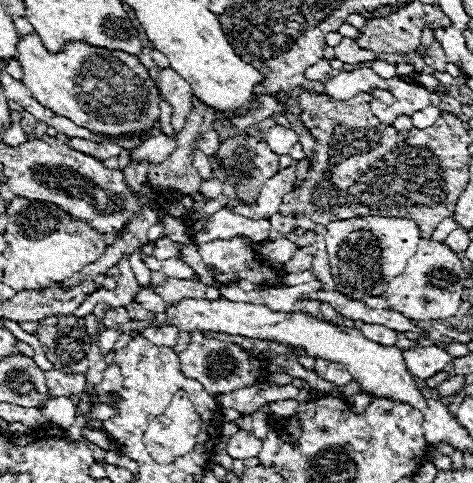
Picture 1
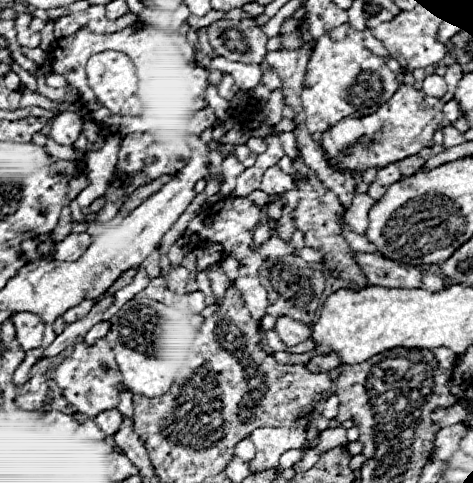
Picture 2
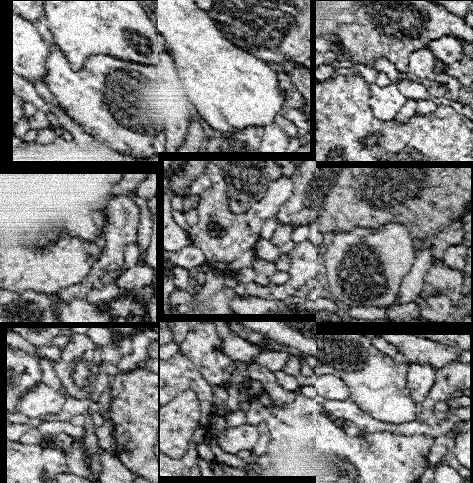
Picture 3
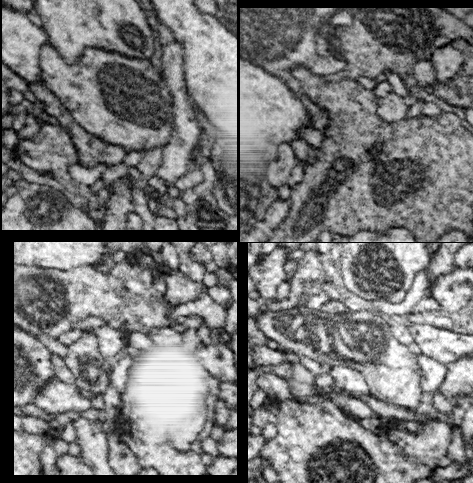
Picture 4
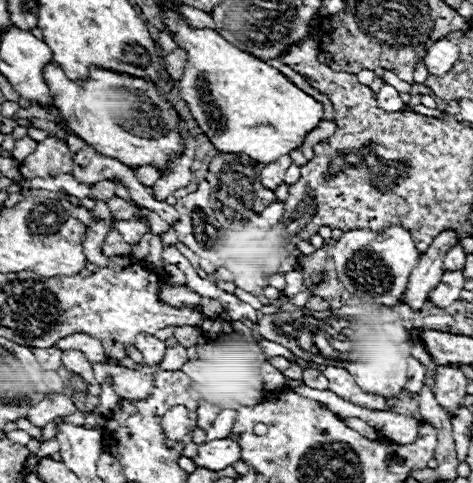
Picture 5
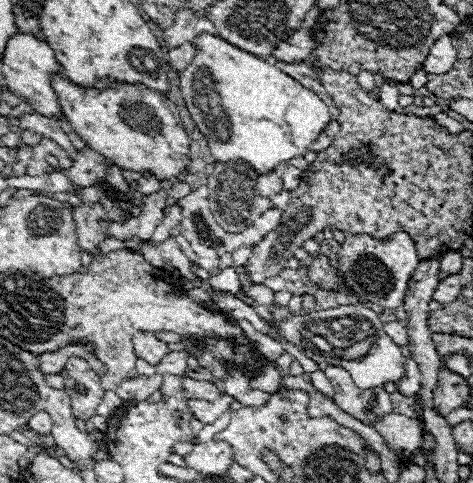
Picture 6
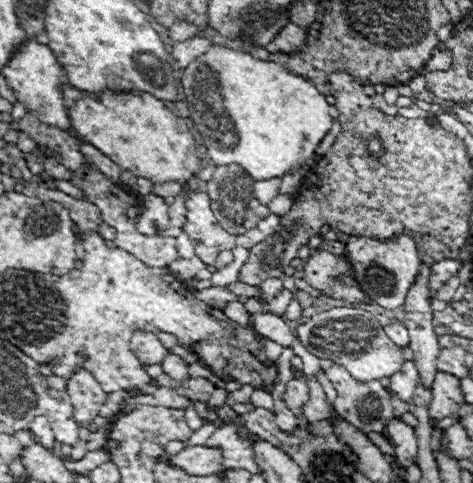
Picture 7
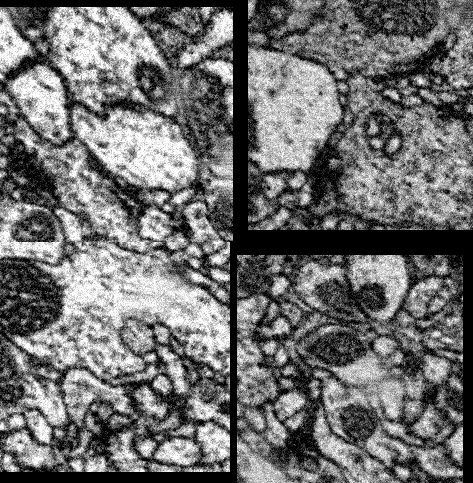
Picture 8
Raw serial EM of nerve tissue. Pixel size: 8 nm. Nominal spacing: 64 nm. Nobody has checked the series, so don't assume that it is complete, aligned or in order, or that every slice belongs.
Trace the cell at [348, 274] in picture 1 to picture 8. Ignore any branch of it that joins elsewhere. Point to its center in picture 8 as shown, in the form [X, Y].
[379, 278]

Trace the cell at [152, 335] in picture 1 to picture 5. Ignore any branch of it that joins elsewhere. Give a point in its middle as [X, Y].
[154, 350]

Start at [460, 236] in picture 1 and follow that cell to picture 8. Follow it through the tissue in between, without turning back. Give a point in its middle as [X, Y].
[416, 305]

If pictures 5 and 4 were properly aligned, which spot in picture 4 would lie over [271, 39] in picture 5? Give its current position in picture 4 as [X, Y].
[274, 46]

